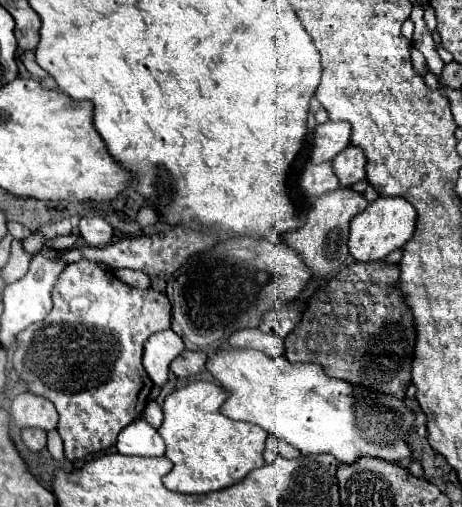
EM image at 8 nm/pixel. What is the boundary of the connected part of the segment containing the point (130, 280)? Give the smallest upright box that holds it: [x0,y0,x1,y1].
[115,270,151,290]

